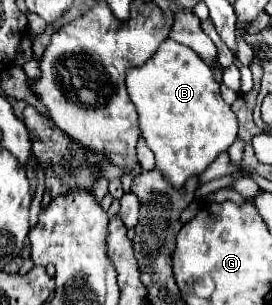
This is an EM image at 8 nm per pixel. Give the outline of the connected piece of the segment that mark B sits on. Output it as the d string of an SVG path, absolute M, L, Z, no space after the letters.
M167 39L157 53L143 65L127 69L127 91L135 103L139 115L139 131L147 147L153 151L157 169L169 179L173 187L181 187L187 177L203 173L221 151L227 151L229 145L237 139L237 119L231 107L221 99L219 85L213 79L211 69L201 61L201 57L173 39Z

